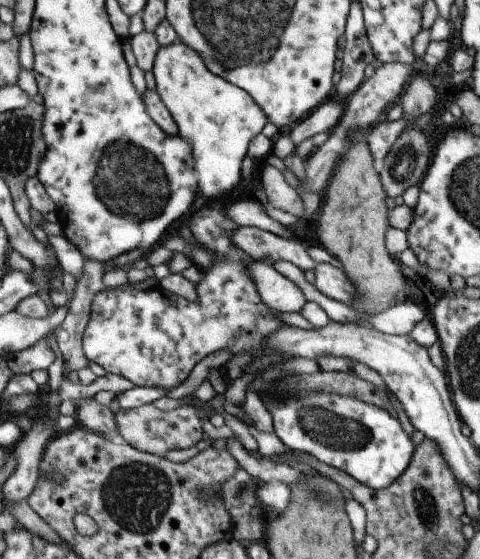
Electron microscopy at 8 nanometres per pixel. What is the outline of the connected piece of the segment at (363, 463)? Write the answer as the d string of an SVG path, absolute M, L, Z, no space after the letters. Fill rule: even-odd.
M295 393L283 405L273 405L275 434L296 452L303 451L317 457L321 463L345 471L371 489L387 489L405 473L416 453L416 444L385 408L365 403L358 397L333 393ZM303 417L303 427L301 427Z

